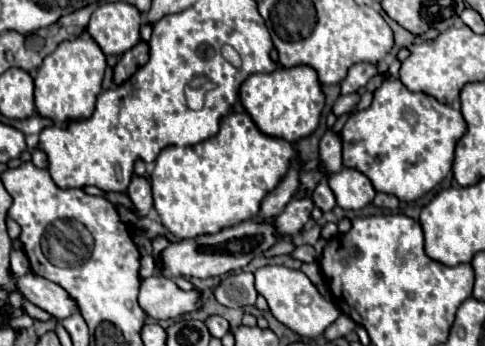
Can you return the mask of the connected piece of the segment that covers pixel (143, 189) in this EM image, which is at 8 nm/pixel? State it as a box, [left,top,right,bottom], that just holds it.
[126,176,152,216]

